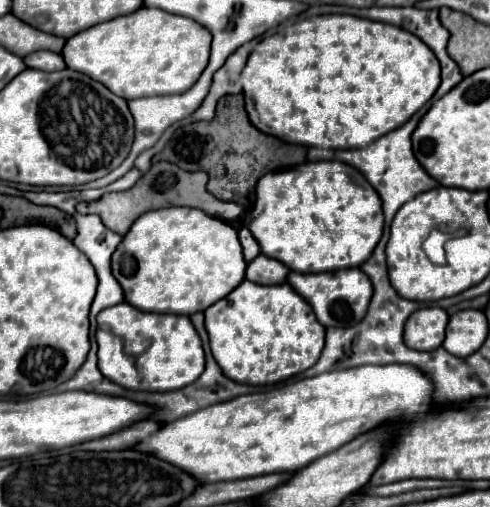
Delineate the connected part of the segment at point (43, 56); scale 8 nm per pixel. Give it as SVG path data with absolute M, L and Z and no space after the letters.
M34 51L24 57L24 63L30 69L40 69L40 71L60 71L66 69L66 63L62 55L52 53L52 51Z

